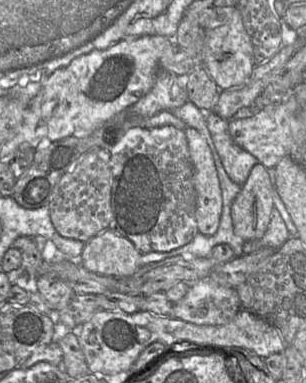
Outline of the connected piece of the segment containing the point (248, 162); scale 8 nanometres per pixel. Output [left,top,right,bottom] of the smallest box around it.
[205,110,257,186]

